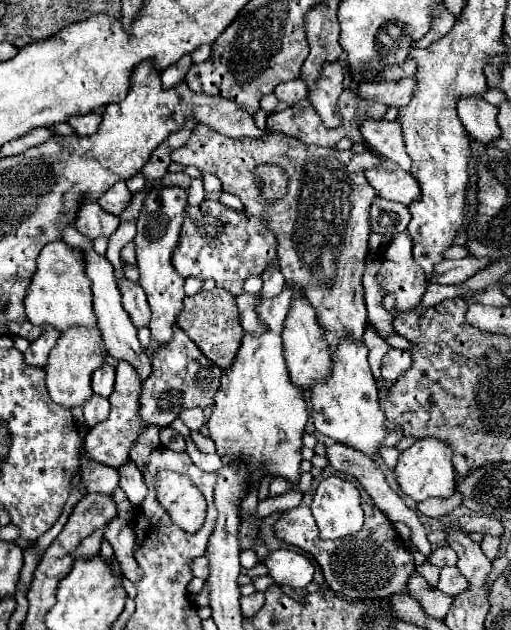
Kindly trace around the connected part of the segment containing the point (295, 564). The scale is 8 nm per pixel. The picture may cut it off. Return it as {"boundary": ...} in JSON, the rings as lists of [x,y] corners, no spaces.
{"boundary":[[[290,549],[272,551],[264,565],[270,569],[270,577],[276,583],[290,587],[306,587],[314,577],[314,565],[310,559]]]}

